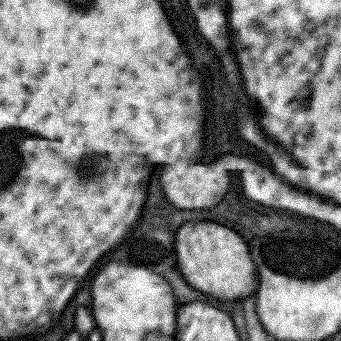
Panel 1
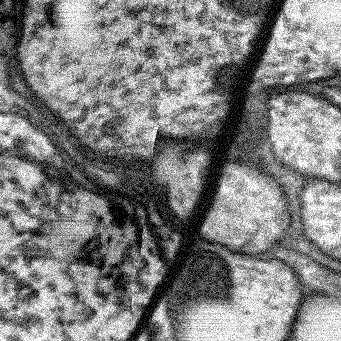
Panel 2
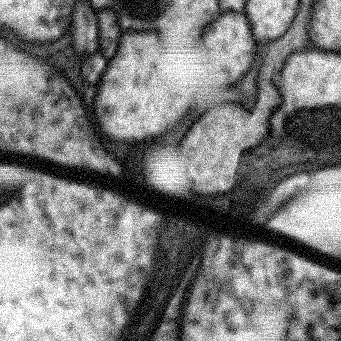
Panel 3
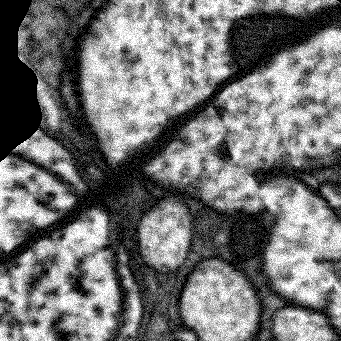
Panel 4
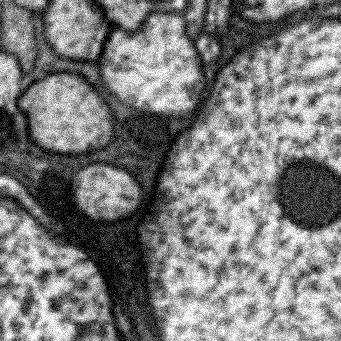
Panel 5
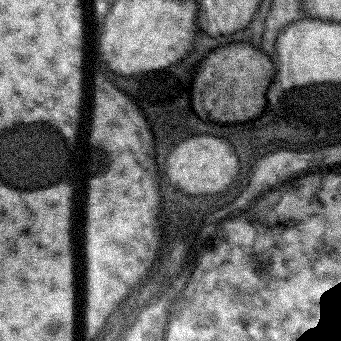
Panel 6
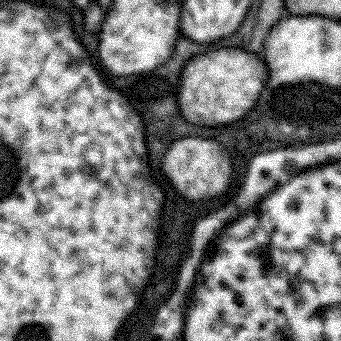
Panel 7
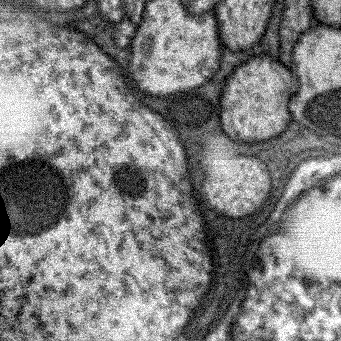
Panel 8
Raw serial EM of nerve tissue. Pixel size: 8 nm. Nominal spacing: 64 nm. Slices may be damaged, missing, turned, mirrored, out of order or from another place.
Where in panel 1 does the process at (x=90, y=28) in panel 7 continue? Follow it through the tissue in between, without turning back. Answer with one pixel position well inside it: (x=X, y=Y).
(x=84, y=321)

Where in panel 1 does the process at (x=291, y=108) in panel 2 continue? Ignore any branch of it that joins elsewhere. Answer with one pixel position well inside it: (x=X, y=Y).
(x=131, y=300)

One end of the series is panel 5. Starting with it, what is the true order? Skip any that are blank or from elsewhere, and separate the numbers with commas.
5, 3, 4, 8, 6, 2, 1, 7

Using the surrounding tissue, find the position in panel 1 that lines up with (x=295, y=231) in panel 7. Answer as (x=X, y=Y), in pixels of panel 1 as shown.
(x=331, y=127)

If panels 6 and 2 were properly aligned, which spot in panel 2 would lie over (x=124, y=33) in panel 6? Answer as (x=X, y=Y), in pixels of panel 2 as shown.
(x=310, y=112)

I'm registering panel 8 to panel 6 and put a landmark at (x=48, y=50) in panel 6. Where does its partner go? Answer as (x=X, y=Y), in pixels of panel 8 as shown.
(x=33, y=79)

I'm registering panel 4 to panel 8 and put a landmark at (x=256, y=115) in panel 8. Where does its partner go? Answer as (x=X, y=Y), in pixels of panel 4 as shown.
(x=208, y=296)

